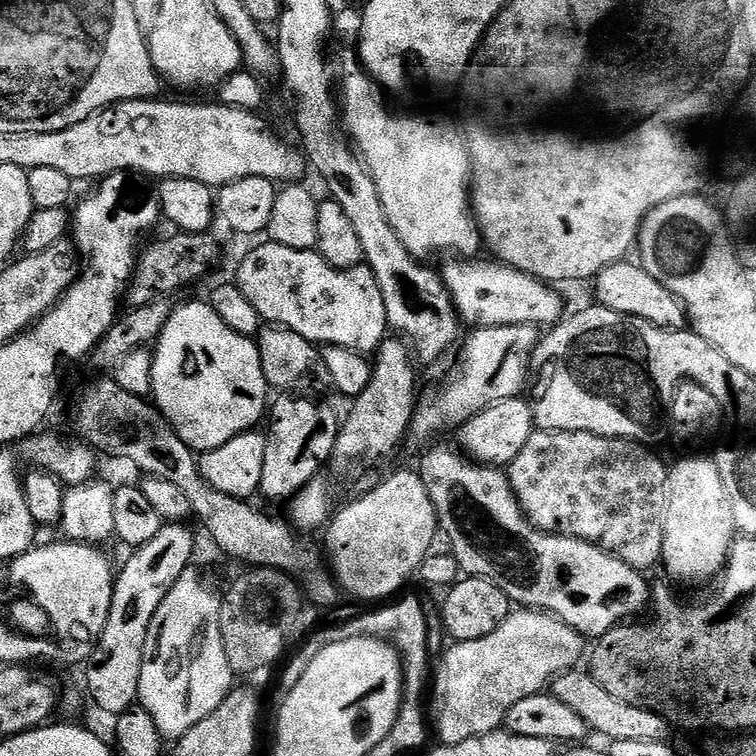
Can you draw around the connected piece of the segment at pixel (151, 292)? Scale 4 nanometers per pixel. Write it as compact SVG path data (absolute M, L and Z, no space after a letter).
M181 232L160 240L152 249L141 251L136 261L136 273L128 285L126 300L132 308L144 307L161 298L172 298L175 292L196 284L216 264L220 244L208 232Z

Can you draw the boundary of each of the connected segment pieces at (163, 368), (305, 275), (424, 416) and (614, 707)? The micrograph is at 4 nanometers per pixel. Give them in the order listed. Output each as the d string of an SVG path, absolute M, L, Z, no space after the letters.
M196 300L193 304L184 304L173 307L172 316L165 324L165 328L161 331L159 339L154 344L154 355L152 358L152 391L151 399L154 401L160 413L166 417L168 423L175 428L178 438L182 438L182 442L186 442L186 446L190 446L192 451L199 454L209 452L218 446L226 446L226 442L233 440L235 436L240 436L243 432L251 432L257 427L256 424L260 419L265 419L266 409L270 404L270 389L266 378L262 374L262 362L260 361L260 349L255 339L238 334L234 330L230 330L230 326L226 326L226 322L222 322L222 318L218 318L218 314L214 314L211 303Z
M263 242L244 256L234 282L250 298L261 321L288 328L317 346L333 344L361 354L375 353L389 335L380 283L367 264L337 271L336 288L328 288L328 263L319 252L299 252L281 244Z
M535 324L518 326L473 327L459 345L460 365L445 384L419 393L412 415L411 439L428 440L447 428L459 429L490 405L503 400L515 400L528 380L528 368L533 367L532 355L540 342L541 329Z
M573 670L564 672L561 676L555 676L550 685L550 694L554 698L558 698L558 702L566 702L566 706L570 706L570 710L574 710L574 714L578 714L587 722L593 733L601 732L602 735L609 736L609 741L612 742L621 740L622 742L658 742L662 744L669 739L669 721L659 712L651 712L645 708L630 706L626 702L618 702L618 698L613 698L608 691L602 690L602 686L598 686L591 671L580 671Z

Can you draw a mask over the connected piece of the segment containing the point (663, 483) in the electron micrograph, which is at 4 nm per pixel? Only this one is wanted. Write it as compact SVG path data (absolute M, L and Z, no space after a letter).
M536 430L533 431L530 442L526 442L526 446L522 446L522 454L518 454L518 458L514 458L511 464L507 465L506 471L514 494L520 503L520 509L535 528L541 528L542 531L550 532L554 536L569 536L596 544L602 550L606 550L626 562L637 572L644 574L647 573L647 568L652 568L655 564L657 567L662 560L662 538L666 526L666 502L668 501L668 468L652 452L655 451L649 450L643 444L631 440L617 440L615 436L599 436L589 432L542 432Z

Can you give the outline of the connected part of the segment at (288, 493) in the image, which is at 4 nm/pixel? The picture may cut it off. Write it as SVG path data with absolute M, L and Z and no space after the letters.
M291 395L275 397L270 408L272 425L266 428L268 445L266 462L262 465L262 482L259 495L268 500L291 501L296 493L305 488L311 480L321 475L320 467L332 460L336 439L340 433L341 417L328 404L315 404L312 400L291 400Z

